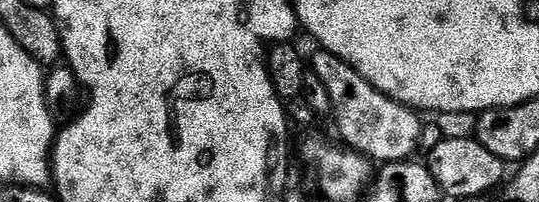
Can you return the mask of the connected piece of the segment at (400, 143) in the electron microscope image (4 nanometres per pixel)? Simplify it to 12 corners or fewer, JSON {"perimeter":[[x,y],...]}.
{"perimeter":[[332,51],[309,68],[324,83],[337,136],[375,163],[409,161],[415,110]]}

